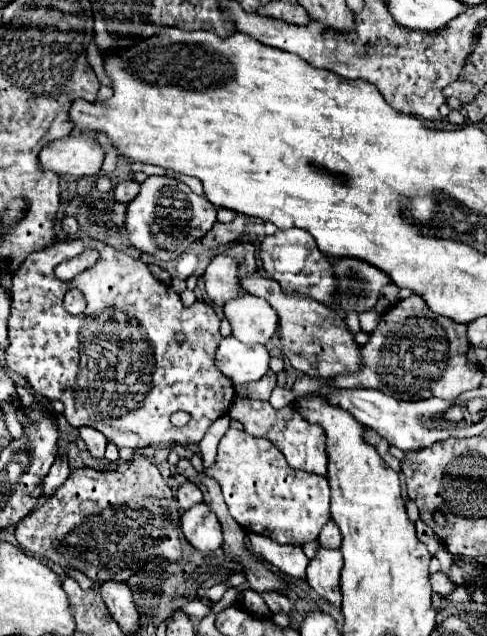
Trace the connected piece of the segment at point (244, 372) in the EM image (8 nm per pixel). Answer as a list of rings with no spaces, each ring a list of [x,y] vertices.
[[[236,337],[222,339],[216,353],[218,369],[234,385],[258,381],[268,371],[268,363],[270,353],[264,345],[246,345],[240,343]]]

